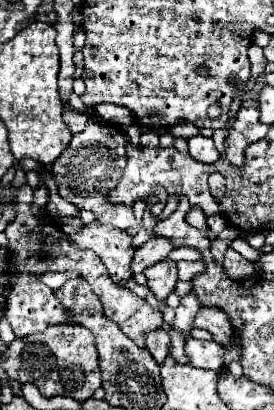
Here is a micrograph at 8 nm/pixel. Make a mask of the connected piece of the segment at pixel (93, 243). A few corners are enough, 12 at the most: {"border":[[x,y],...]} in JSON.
{"border":[[91,223],[69,235],[91,249],[115,283],[131,279],[135,247],[127,231]]}

